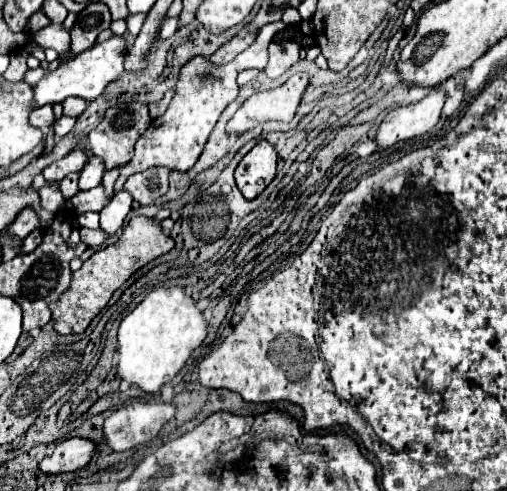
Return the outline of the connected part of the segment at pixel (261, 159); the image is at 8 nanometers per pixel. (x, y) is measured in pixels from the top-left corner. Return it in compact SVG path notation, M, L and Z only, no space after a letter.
M261 139L237 165L235 181L239 191L253 199L257 197L277 173L277 149L267 139Z

